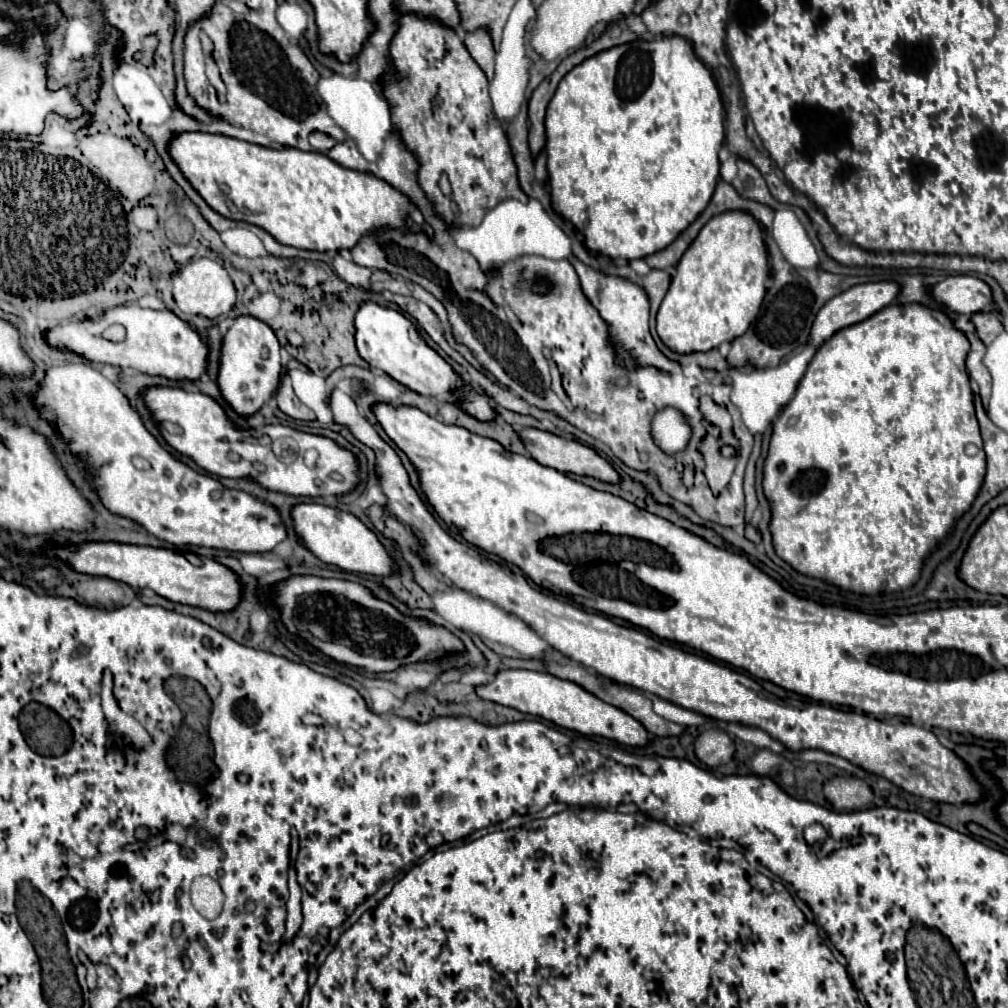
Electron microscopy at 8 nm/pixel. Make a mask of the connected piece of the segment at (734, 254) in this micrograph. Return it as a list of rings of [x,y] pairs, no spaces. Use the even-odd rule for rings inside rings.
[[[743,211],[743,213],[719,213],[707,221],[707,225],[699,231],[699,237],[689,245],[687,253],[681,257],[671,287],[659,307],[657,313],[657,333],[667,347],[677,353],[691,353],[691,351],[709,351],[719,347],[723,341],[733,341],[735,337],[743,335],[749,325],[755,321],[763,297],[765,297],[765,283],[769,279],[769,257],[763,243],[763,231],[759,221]]]

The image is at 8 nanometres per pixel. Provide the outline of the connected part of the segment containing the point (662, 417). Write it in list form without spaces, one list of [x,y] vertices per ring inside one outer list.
[[[671,407],[657,413],[653,417],[651,427],[653,427],[655,443],[669,455],[683,451],[691,437],[691,427],[685,423],[683,415]]]

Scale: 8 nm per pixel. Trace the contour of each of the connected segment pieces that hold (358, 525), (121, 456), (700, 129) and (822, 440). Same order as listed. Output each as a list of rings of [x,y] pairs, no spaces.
[[[303,503],[303,505],[295,505],[291,515],[295,521],[295,531],[303,539],[305,547],[321,561],[337,565],[339,569],[349,573],[363,573],[363,575],[377,575],[377,577],[389,577],[397,573],[397,563],[389,557],[377,533],[371,531],[353,513],[317,505],[317,503],[309,503],[309,505]]]
[[[55,365],[47,371],[41,389],[37,391],[35,403],[41,405],[41,415],[51,425],[57,425],[63,437],[69,439],[69,449],[77,455],[87,457],[89,465],[97,471],[95,487],[103,505],[117,515],[129,517],[141,527],[145,527],[151,535],[173,543],[175,547],[183,545],[201,545],[225,551],[239,553],[269,553],[277,543],[287,539],[287,529],[281,521],[277,507],[237,489],[223,487],[217,479],[209,475],[197,473],[189,465],[175,459],[169,451],[165,451],[159,441],[147,431],[141,415],[135,407],[131,407],[129,399],[119,391],[119,387],[95,371],[89,365]]]
[[[663,35],[655,37],[651,41],[635,41],[627,43],[621,47],[611,47],[603,53],[597,53],[589,57],[587,61],[579,63],[575,69],[563,77],[559,83],[549,107],[547,107],[547,171],[549,171],[549,191],[551,191],[551,201],[553,209],[567,221],[571,221],[583,235],[585,235],[585,245],[589,251],[603,253],[611,259],[623,257],[623,259],[639,259],[645,255],[651,255],[655,251],[665,249],[675,237],[687,229],[689,223],[695,221],[695,217],[707,207],[717,179],[719,179],[719,149],[725,137],[725,127],[723,127],[723,101],[721,93],[717,87],[717,81],[713,79],[711,69],[691,53],[691,41],[685,37],[675,37],[675,35]]]
[[[921,303],[887,305],[869,319],[843,327],[819,347],[795,391],[795,397],[773,425],[769,455],[765,461],[763,489],[773,505],[773,545],[783,561],[787,561],[805,575],[825,579],[841,589],[863,595],[901,591],[917,581],[925,555],[951,531],[955,519],[971,507],[985,477],[983,441],[979,435],[973,392],[969,387],[969,375],[965,369],[965,357],[969,353],[969,347],[971,345],[965,333],[961,333],[943,311],[931,309]]]

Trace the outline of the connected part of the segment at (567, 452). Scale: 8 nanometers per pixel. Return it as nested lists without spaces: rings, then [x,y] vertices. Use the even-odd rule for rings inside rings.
[[[521,429],[519,435],[521,435],[529,455],[545,467],[553,467],[561,473],[575,473],[575,475],[593,477],[593,479],[599,479],[603,483],[619,483],[621,481],[621,475],[613,469],[613,465],[607,459],[603,459],[591,447],[587,447],[575,439],[563,439],[563,437],[557,437],[553,433],[539,431],[539,429]]]

